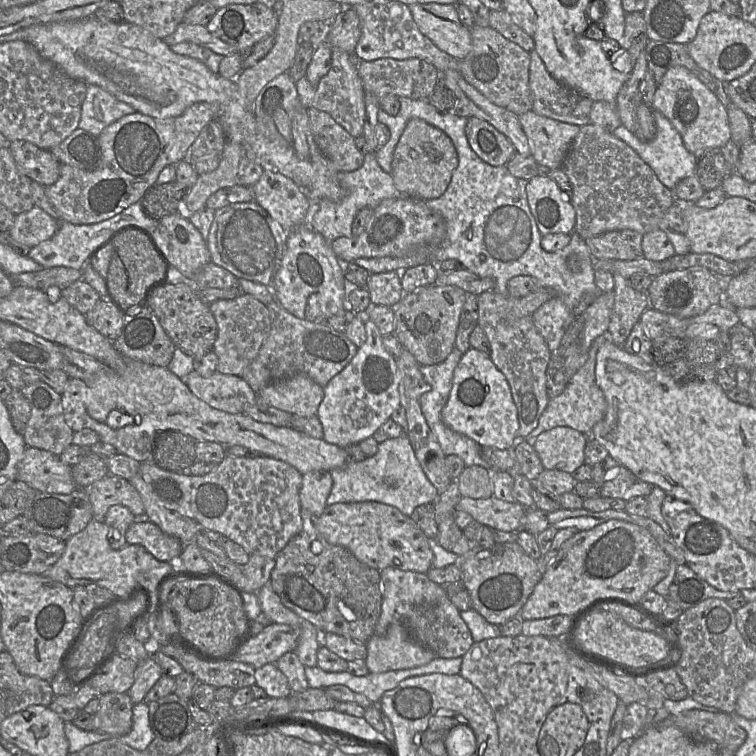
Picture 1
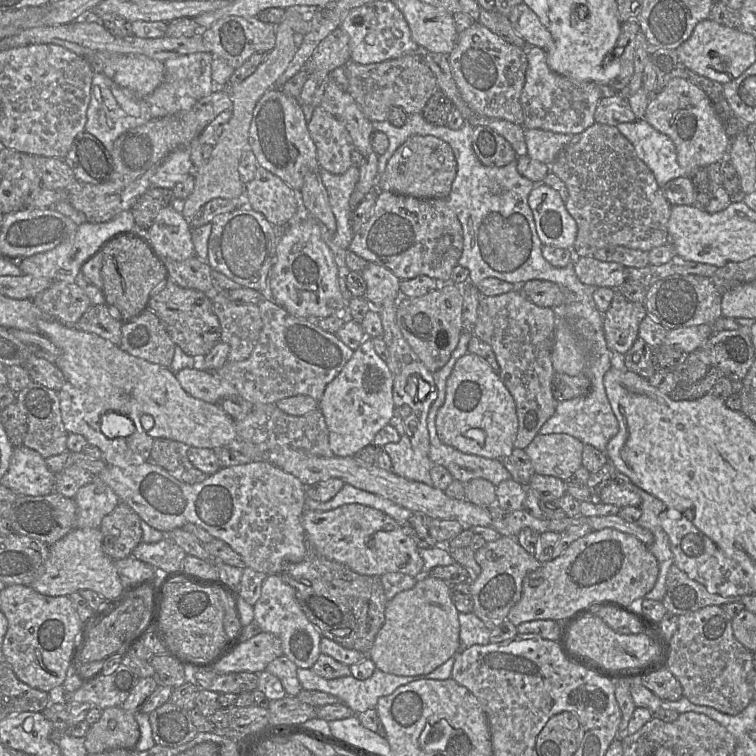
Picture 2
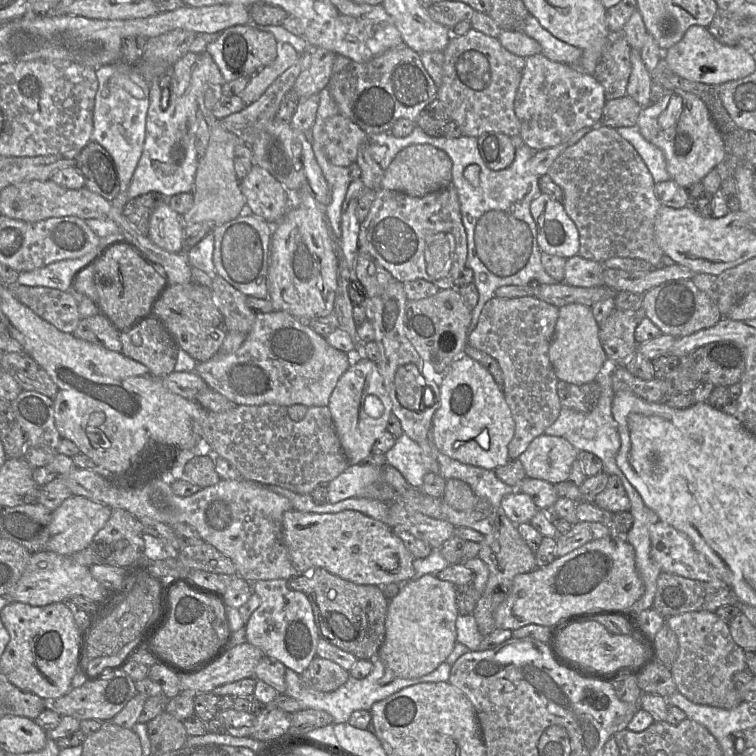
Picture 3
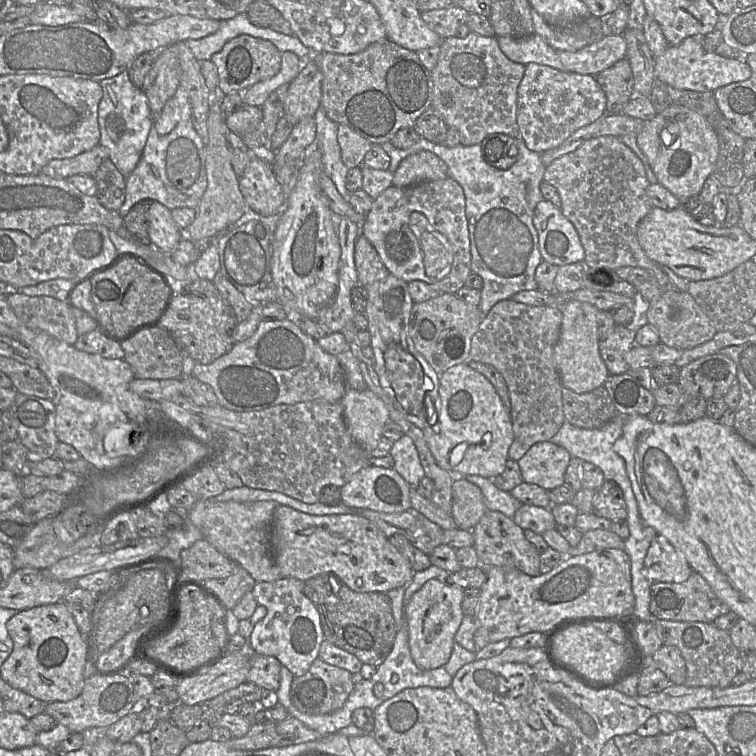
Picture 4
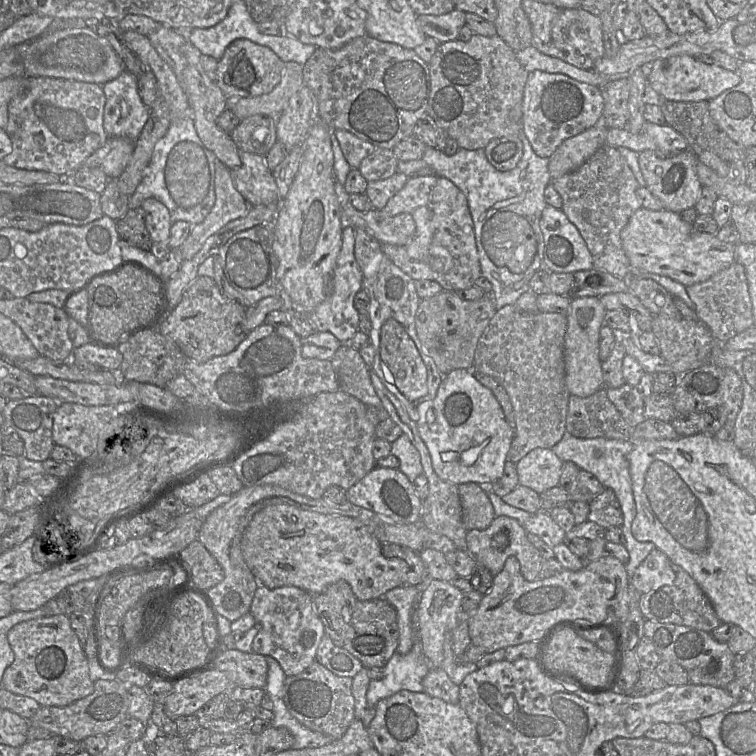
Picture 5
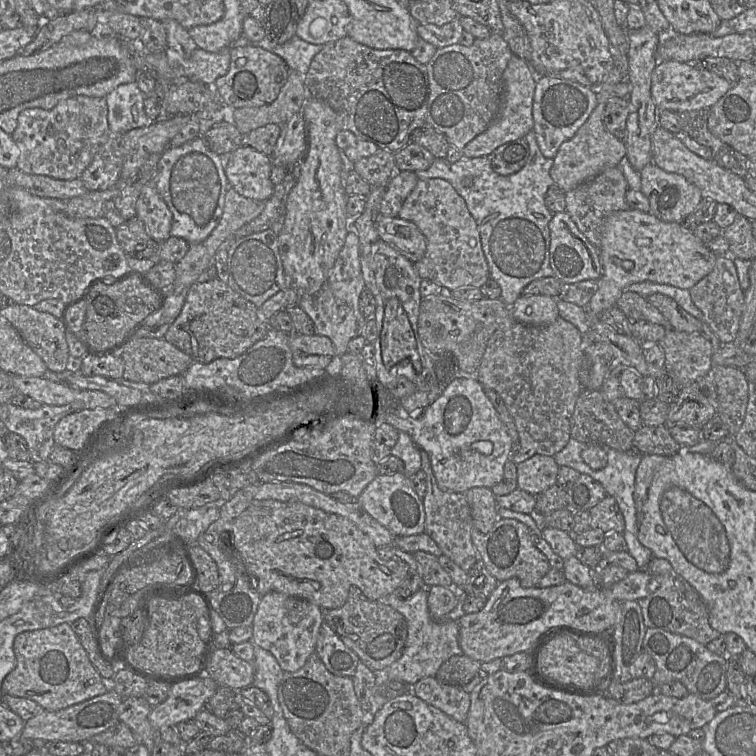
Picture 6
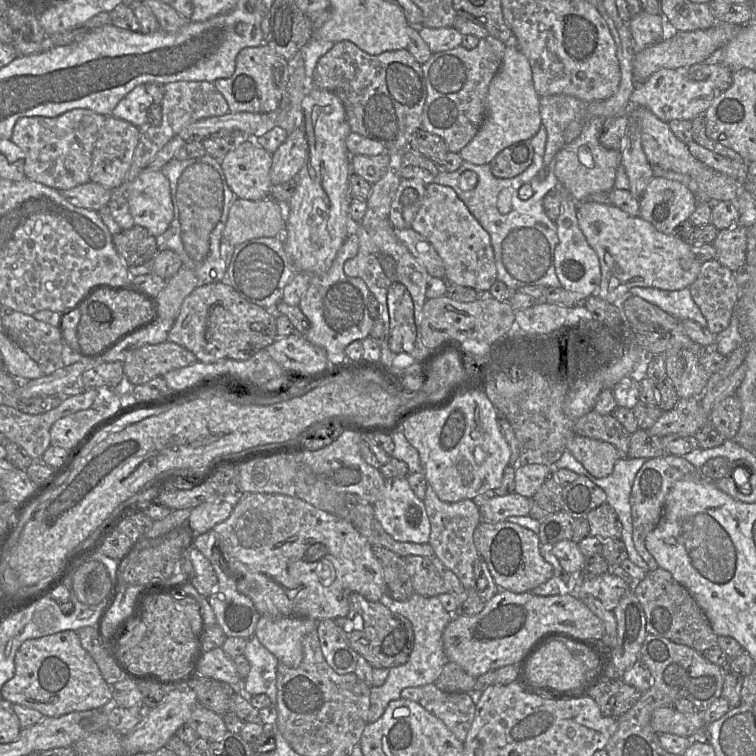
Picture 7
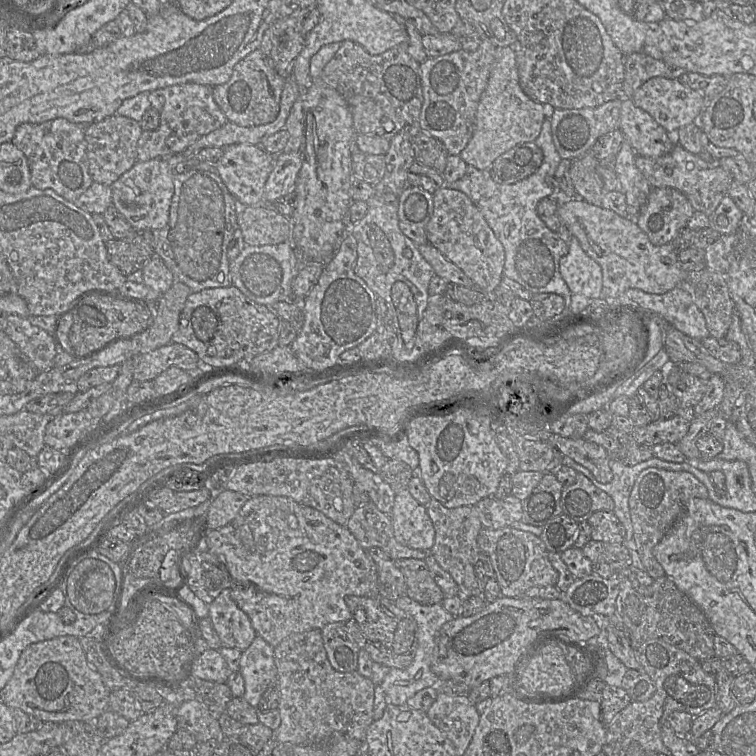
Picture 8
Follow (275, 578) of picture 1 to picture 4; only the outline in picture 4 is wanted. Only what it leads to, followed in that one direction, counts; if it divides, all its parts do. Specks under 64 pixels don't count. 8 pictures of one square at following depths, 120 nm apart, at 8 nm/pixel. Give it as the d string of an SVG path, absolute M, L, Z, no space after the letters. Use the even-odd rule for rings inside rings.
M320 574L304 581L304 595L316 607L324 640L355 655L363 664L378 667L392 650L396 626L386 593L351 590L334 574Z

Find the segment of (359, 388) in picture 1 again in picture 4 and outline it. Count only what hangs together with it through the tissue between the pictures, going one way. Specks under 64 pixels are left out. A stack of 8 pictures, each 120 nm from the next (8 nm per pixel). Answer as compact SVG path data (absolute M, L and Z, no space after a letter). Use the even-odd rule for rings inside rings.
M350 387L340 402L351 437L370 453L377 447L383 437L383 428L390 420L386 405L371 390L358 391Z

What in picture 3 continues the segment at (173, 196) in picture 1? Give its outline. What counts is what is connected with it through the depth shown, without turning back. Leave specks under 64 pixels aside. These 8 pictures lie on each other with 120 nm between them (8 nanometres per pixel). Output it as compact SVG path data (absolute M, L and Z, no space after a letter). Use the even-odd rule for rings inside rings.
M158 192L141 195L126 203L124 215L142 235L149 236L150 217L155 208L167 199Z

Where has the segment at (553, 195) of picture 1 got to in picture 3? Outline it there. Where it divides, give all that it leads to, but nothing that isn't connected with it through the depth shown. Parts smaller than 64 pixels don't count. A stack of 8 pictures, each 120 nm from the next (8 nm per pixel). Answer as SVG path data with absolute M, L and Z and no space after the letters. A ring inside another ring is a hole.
M540 192L530 204L536 223L537 241L542 252L564 257L578 255L579 233L561 201Z

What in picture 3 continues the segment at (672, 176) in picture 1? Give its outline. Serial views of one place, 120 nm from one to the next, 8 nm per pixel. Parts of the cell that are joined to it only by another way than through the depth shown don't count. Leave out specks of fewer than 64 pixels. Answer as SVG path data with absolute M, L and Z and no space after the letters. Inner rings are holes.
M638 125L618 127L617 132L629 141L639 153L648 167L655 184L671 179L666 169L666 160L663 152L641 135Z

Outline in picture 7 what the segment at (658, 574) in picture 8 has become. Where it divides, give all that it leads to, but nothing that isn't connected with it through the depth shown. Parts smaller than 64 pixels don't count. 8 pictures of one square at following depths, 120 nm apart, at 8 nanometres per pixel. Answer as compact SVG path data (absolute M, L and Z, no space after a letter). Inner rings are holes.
M666 455L648 459L640 468L632 486L630 495L631 516L633 525L633 542L642 559L647 563L648 570L656 570L659 566L646 548L646 537L653 531L664 512L665 499L675 483L682 480L700 481L703 475L700 469L694 467L684 457Z

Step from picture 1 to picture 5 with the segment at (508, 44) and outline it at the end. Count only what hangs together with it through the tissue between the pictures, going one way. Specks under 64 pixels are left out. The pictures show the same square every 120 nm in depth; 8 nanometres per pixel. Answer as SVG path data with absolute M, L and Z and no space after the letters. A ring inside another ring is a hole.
M473 34L468 42L456 39L440 43L428 63L430 96L427 113L449 137L457 141L460 148L484 149L495 138L522 132L522 99L529 72L515 53L497 34L492 37Z

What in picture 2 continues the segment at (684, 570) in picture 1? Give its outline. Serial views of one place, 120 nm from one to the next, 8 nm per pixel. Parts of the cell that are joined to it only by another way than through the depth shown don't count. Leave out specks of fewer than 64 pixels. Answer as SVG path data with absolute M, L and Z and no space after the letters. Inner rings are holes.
M674 563L670 567L665 584L662 603L668 613L682 615L709 605L724 605L741 601L739 596L724 597L712 594L697 581L691 579Z

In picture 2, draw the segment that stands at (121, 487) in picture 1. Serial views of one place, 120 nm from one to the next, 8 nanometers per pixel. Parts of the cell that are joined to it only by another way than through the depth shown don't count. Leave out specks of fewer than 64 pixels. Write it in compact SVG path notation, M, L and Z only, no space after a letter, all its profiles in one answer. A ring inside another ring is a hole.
M96 477L81 487L73 499L76 504L75 528L99 528L103 517L121 502L115 492Z

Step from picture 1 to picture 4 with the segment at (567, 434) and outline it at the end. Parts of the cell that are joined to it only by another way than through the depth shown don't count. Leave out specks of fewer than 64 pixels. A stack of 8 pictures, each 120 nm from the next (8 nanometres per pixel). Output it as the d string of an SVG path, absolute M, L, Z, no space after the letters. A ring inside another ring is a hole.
M551 441L534 444L518 460L522 480L551 491L563 484L571 454Z

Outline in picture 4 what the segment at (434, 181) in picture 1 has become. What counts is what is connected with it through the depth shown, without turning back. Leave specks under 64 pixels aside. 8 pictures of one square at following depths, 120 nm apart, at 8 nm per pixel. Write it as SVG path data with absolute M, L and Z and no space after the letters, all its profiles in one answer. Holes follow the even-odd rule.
M421 150L404 158L393 175L393 186L408 187L424 181L445 179L448 167L433 152Z

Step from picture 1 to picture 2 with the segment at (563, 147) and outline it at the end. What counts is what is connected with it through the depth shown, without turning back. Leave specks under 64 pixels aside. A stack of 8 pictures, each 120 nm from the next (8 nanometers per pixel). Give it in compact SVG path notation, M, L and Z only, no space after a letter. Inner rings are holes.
M525 129L527 155L534 160L551 165L573 136L548 130Z

